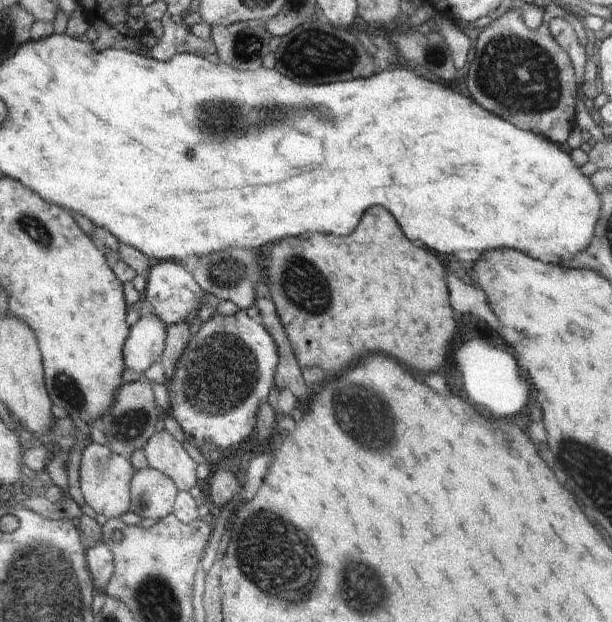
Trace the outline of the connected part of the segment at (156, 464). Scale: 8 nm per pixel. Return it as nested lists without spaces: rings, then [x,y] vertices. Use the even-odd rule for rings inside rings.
[[[159,426],[154,435],[148,439],[142,450],[149,467],[168,475],[176,484],[178,492],[188,492],[198,483],[197,463],[184,451],[180,442],[162,426]]]

